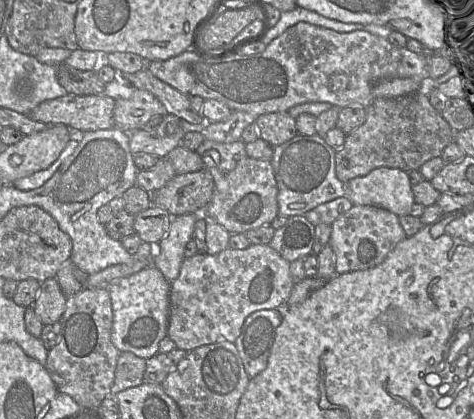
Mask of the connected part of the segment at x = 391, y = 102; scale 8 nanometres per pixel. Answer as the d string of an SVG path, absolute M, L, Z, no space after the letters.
M427 88L411 93L391 97L373 98L366 107L365 122L345 135L344 144L335 151L335 173L337 178L346 184L353 178L365 176L380 167L398 168L405 172L419 170L428 160L441 157L444 148L455 139L455 131L429 102Z

